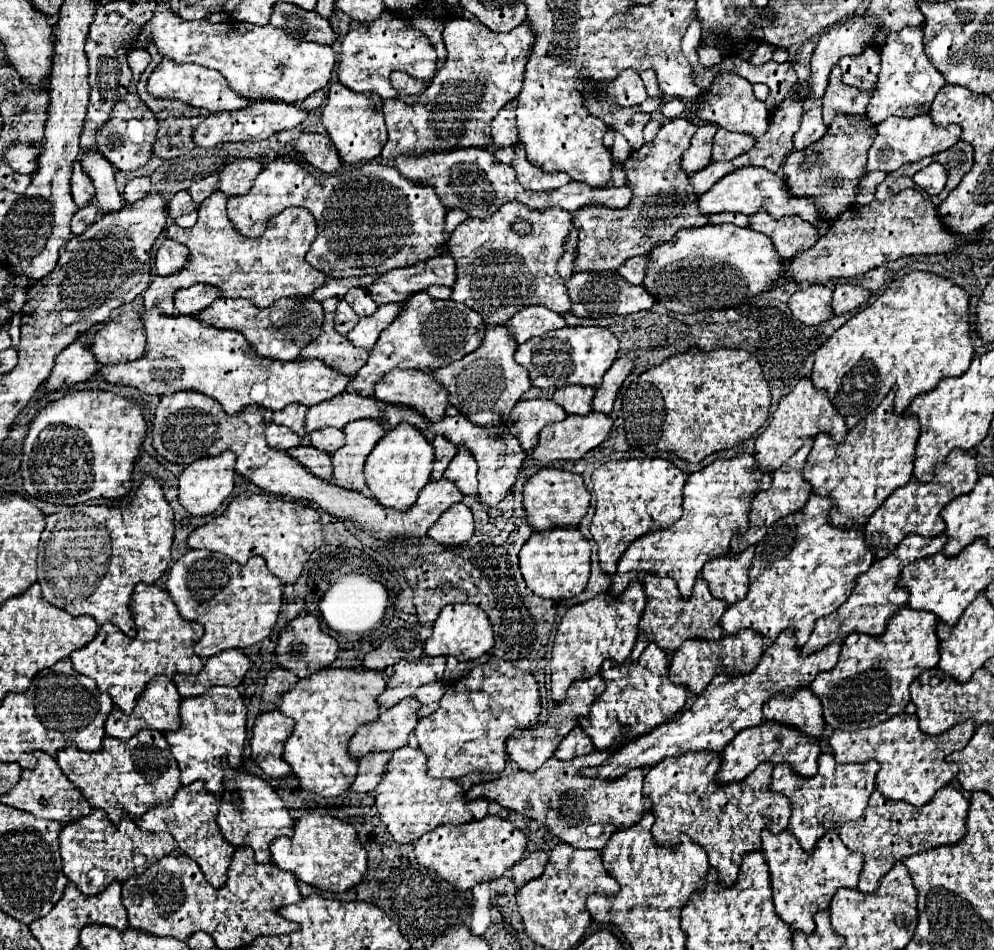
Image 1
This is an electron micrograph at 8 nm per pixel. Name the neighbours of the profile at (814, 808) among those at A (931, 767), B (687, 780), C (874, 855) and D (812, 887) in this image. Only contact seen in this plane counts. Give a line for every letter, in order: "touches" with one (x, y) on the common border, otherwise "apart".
A: touches (860, 762)
B: touches (781, 794)
C: touches (858, 817)
D: touches (815, 844)

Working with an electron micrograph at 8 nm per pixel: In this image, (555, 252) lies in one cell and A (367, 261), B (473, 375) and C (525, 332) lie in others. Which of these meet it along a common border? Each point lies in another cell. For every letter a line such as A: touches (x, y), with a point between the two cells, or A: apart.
A: touches (447, 243)
B: touches (496, 325)
C: touches (534, 305)

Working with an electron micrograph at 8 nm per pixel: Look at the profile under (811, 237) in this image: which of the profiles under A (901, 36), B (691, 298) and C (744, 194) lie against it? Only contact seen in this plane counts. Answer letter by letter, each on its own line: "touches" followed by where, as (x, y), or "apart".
A: apart
B: touches (769, 239)
C: touches (787, 215)

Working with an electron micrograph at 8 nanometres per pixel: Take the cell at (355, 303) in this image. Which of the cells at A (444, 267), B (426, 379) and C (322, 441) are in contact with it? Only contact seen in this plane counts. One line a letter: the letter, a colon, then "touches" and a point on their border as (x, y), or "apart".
A: touches (371, 296)
B: apart
C: apart

